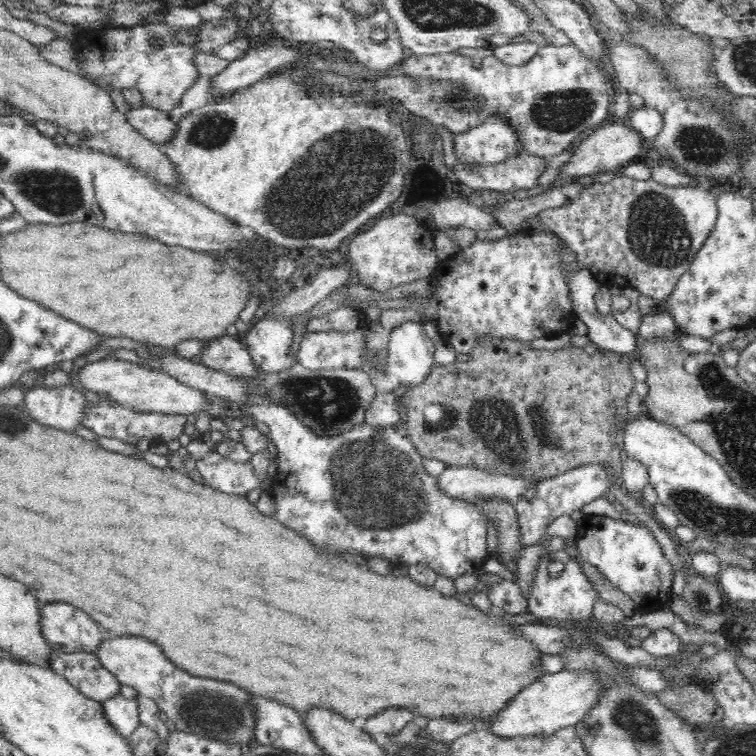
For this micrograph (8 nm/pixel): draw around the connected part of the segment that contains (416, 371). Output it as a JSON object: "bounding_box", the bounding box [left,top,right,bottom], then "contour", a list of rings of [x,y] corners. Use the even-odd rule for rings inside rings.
{"bounding_box":[385,322,435,388],"contour":[[[421,322],[405,323],[392,332],[388,344],[389,360],[385,371],[396,385],[414,388],[431,378],[434,370],[435,346],[423,330]]]}

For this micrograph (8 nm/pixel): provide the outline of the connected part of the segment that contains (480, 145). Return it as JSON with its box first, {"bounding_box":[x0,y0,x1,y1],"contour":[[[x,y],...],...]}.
{"bounding_box":[453,119,520,161],"contour":[[[484,119],[476,128],[453,137],[456,156],[468,161],[497,161],[520,149],[512,129],[494,120]]]}

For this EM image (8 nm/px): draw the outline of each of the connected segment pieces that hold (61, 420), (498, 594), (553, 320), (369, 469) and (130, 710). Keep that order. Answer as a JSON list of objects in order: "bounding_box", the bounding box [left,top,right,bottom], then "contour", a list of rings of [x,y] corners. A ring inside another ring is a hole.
[{"bounding_box":[22,384,84,431],"contour":[[[72,384],[33,386],[26,392],[22,408],[36,423],[59,430],[74,431],[80,427],[84,394]]]},{"bounding_box":[488,578,529,614],"contour":[[[503,578],[501,582],[490,584],[488,596],[494,608],[508,614],[524,614],[529,610],[528,597],[516,580]]]},{"bounding_box":[396,228,579,354],"contour":[[[544,228],[540,232],[520,230],[507,234],[499,240],[480,240],[477,238],[469,246],[442,261],[442,272],[429,278],[426,292],[402,292],[396,301],[408,305],[402,310],[413,312],[426,323],[431,322],[442,330],[444,345],[450,346],[456,354],[470,354],[476,346],[476,334],[490,333],[496,337],[510,337],[530,342],[542,336],[566,332],[579,318],[573,298],[572,274],[578,272],[579,264],[571,257],[568,243],[556,231]]]},{"bounding_box":[199,334,488,579],"contour":[[[228,334],[206,339],[199,355],[202,364],[210,370],[227,374],[243,384],[243,399],[237,406],[244,408],[245,415],[255,423],[270,428],[278,450],[272,469],[272,495],[278,501],[276,518],[312,538],[318,546],[334,546],[336,552],[342,553],[345,547],[352,547],[366,556],[384,556],[394,566],[428,562],[437,574],[452,579],[459,574],[480,572],[488,560],[488,513],[478,503],[448,494],[440,477],[426,470],[424,456],[408,435],[398,429],[399,424],[377,428],[364,421],[342,433],[322,434],[307,426],[288,401],[272,394],[272,387],[264,385],[267,373],[257,365],[240,340]]]},{"bounding_box":[104,695,141,737],"contour":[[[122,695],[116,696],[116,698],[110,698],[104,702],[104,709],[106,709],[108,719],[128,737],[141,723],[137,699],[128,700]]]}]

